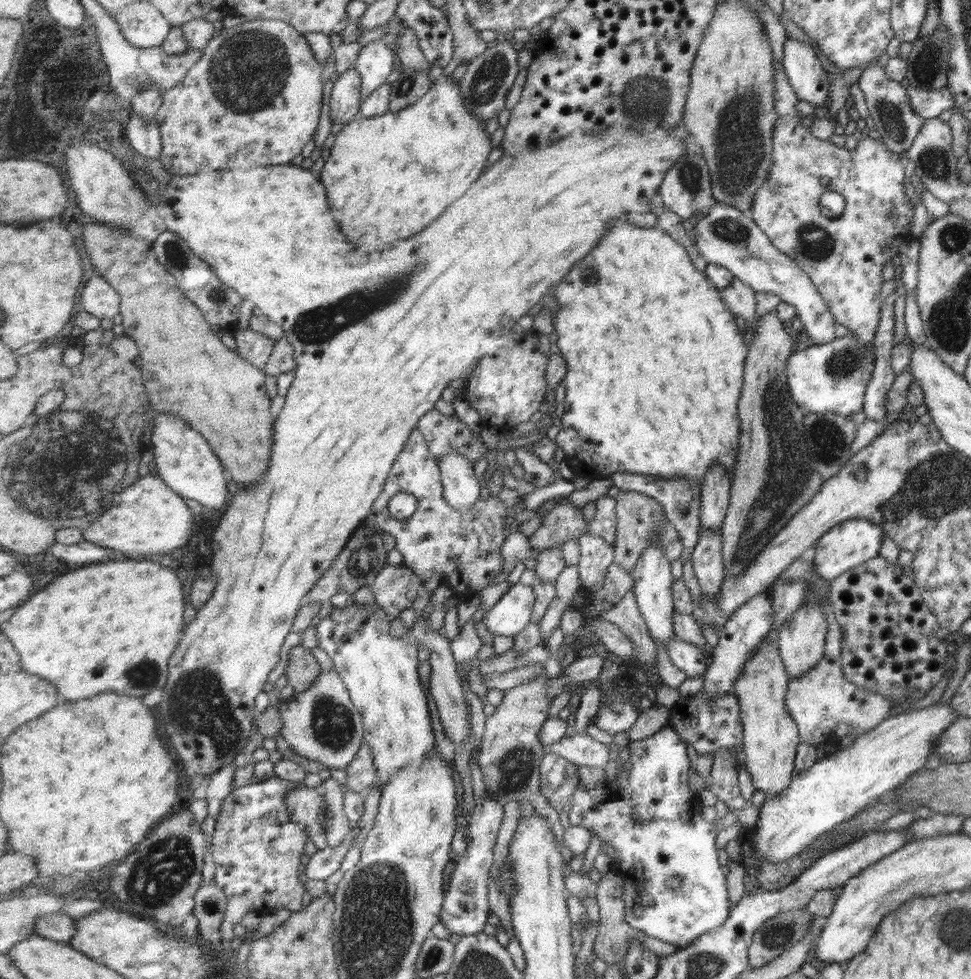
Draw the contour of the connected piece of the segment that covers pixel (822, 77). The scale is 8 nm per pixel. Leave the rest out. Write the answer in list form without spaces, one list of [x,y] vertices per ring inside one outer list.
[[[787,37],[783,42],[783,56],[780,63],[784,76],[798,101],[803,100],[803,102],[811,104],[813,108],[827,107],[829,102],[827,96],[827,89],[829,88],[829,82],[826,77],[827,73],[822,70],[819,59],[817,59],[807,43]]]

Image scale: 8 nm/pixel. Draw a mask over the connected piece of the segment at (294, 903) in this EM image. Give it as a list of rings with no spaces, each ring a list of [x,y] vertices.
[[[277,775],[234,789],[221,804],[212,835],[211,850],[215,864],[215,882],[226,892],[228,907],[222,924],[223,940],[233,946],[238,939],[233,934],[235,924],[249,912],[270,915],[287,909],[304,911],[313,896],[303,885],[301,858],[307,846],[303,825],[293,822],[286,798],[292,788],[305,788],[305,783],[289,782]]]

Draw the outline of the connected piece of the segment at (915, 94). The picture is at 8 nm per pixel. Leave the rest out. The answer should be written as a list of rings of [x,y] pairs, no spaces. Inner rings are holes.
[[[908,86],[906,88],[909,107],[921,119],[933,119],[943,111],[953,109],[953,95],[947,86],[937,90],[921,90]]]

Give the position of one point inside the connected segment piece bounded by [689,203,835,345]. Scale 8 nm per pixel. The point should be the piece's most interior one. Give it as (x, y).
(724, 236)

